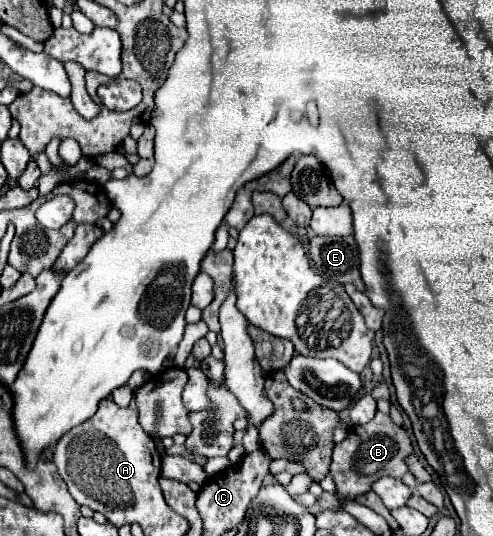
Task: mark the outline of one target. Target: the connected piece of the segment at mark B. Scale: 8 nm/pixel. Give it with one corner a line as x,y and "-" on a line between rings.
377,411
377,415
367,423
367,425
357,425
351,427
347,439
343,443
337,443
333,449
333,463
331,463
331,473
335,477
335,485
337,485
337,495
331,493
323,493
319,497
319,503
315,507
311,507
311,513
317,515
323,509
335,509
341,507
339,497
347,497
347,499
355,499
367,491
371,491
371,485
379,479
379,477
401,477
407,471
405,465
405,457
413,453
411,447
411,439
407,435
407,431
399,425
395,425
389,415

